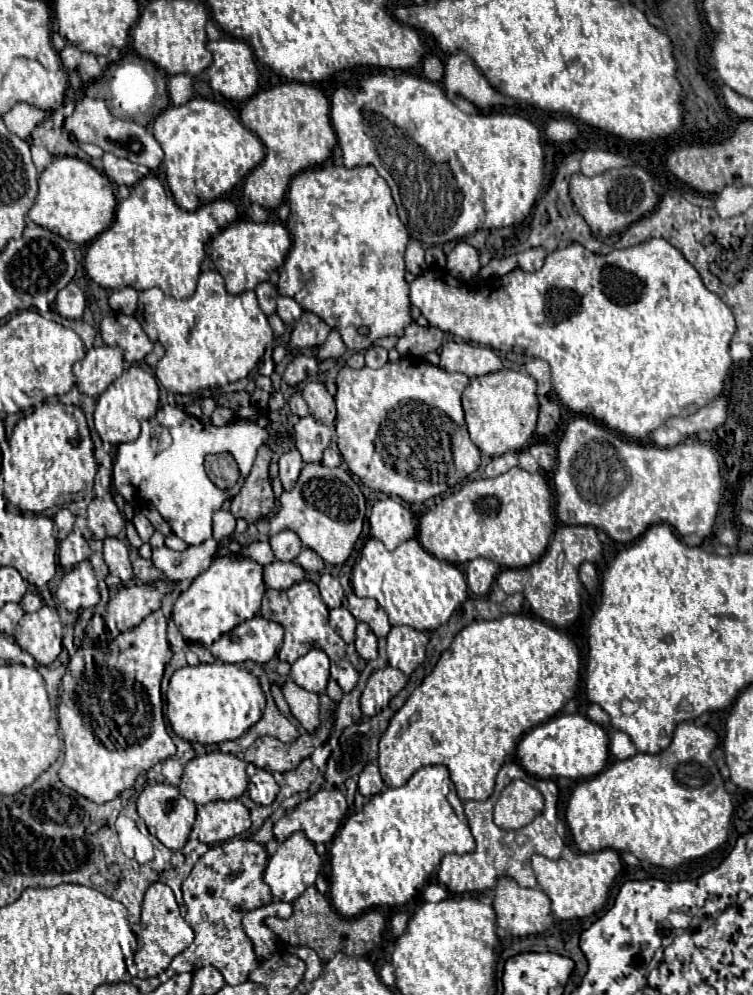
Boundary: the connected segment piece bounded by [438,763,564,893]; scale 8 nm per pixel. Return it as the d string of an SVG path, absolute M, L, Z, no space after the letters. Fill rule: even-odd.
M506 763L498 777L496 777L496 787L494 793L486 801L466 801L464 811L472 829L472 835L476 839L476 851L470 855L446 855L440 863L438 869L438 881L450 891L450 893L466 893L466 891L484 891L484 889L494 889L496 879L502 875L512 877L520 887L536 887L536 879L530 867L530 857L534 853L540 853L548 859L560 859L564 841L556 833L556 823L558 823L558 785L552 779L538 779L526 773L518 763ZM514 779L524 779L528 785L540 789L544 793L544 813L540 813L534 823L516 829L516 831L502 831L500 827L494 825L492 821L492 807L498 801L502 789L514 781Z

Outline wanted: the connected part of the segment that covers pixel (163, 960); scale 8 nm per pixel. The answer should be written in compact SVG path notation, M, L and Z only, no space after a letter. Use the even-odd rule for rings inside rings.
M152 883L148 891L144 893L142 901L142 923L138 931L138 951L134 955L134 963L138 967L138 977L148 979L148 977L158 977L160 973L166 971L170 961L182 953L194 939L192 927L184 921L180 915L178 903L174 899L172 889L166 883Z

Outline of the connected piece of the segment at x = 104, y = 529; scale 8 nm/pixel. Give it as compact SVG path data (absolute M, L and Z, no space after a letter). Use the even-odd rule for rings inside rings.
M108 497L108 499L94 499L88 505L88 529L92 539L104 541L106 537L118 537L118 533L124 529L120 511L116 507L116 503Z

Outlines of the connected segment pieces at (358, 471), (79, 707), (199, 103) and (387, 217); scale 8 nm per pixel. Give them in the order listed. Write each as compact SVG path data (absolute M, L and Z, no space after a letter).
M404 357L398 363L386 363L380 369L342 367L336 377L336 443L348 469L372 491L396 495L406 503L424 503L426 499L452 489L458 483L458 475L450 447L450 433L452 429L466 427L460 397L468 381L470 379L464 373L448 373L420 357Z
M158 609L150 613L138 627L128 633L118 635L106 649L96 647L96 639L104 631L104 617L94 615L86 629L86 639L92 641L90 647L78 649L78 653L70 659L68 673L64 675L64 695L58 705L58 721L60 733L64 741L64 765L60 769L60 781L84 795L94 803L106 803L118 797L124 789L132 787L136 777L142 771L148 771L152 765L174 757L176 745L166 731L166 723L162 717L162 693L160 681L164 675L164 667L172 657L166 639L166 617Z
M193 97L180 107L166 107L156 117L152 133L164 151L166 177L174 201L186 211L194 211L228 193L264 159L262 141L225 105L203 97Z
M320 165L298 173L288 191L290 217L286 221L292 237L292 249L278 269L278 291L294 299L304 311L324 319L332 329L340 331L344 343L352 351L368 349L376 339L386 335L402 335L412 323L408 283L404 281L404 251L410 235L398 219L394 199L386 181L374 167L336 167Z

